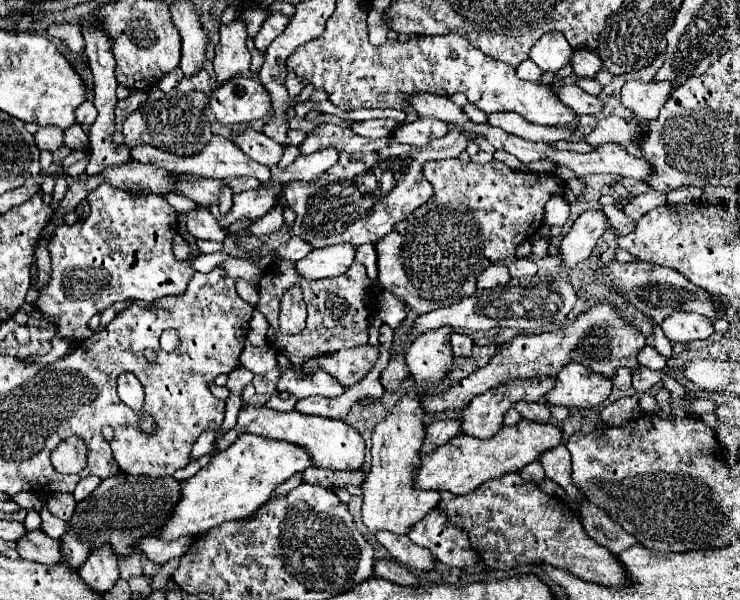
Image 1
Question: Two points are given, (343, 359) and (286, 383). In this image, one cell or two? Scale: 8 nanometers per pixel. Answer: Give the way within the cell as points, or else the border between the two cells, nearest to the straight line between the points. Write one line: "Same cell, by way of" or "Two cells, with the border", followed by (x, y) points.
Two cells, with the border (281, 369), (289, 369), (289, 371), (297, 372), (301, 375), (310, 375), (314, 374), (314, 372), (324, 371), (326, 374), (333, 376), (345, 388)

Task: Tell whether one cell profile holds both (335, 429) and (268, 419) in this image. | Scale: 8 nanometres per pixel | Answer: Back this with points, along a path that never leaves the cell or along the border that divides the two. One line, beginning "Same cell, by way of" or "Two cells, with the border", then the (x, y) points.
Same cell, by way of (296, 422)

